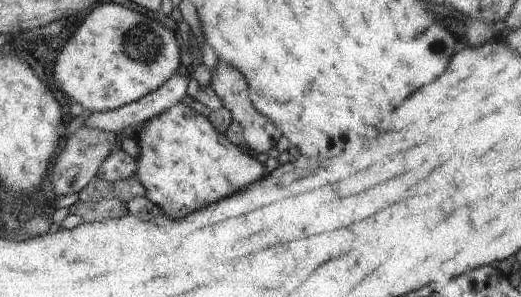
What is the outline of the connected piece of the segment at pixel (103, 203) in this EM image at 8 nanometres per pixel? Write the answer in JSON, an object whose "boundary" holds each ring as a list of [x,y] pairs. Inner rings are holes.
{"boundary":[[[101,199],[89,202],[77,202],[68,208],[69,214],[77,214],[83,223],[116,219],[127,214],[126,203],[117,199]]]}

